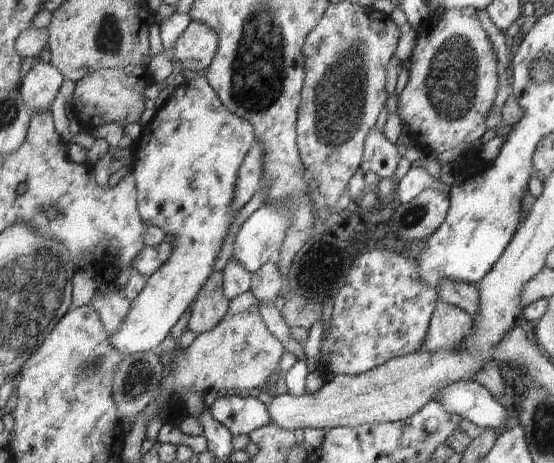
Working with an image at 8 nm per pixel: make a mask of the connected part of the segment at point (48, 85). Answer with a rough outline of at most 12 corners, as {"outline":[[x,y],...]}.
{"outline":[[39,56],[17,87],[30,113],[50,111],[64,79]]}

